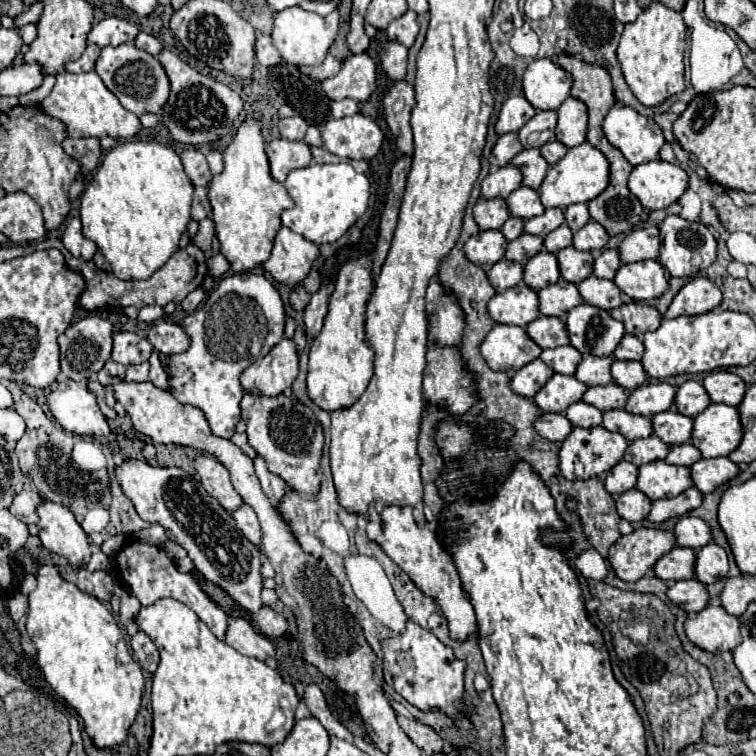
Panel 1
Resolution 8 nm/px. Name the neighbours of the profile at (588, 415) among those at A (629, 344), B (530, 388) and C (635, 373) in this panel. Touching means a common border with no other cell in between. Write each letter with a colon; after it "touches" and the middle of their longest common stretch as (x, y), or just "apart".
A: apart
B: apart
C: apart

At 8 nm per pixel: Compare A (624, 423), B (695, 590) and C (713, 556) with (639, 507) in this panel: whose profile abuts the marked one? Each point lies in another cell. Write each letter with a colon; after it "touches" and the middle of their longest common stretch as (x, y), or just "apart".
A: apart
B: apart
C: apart

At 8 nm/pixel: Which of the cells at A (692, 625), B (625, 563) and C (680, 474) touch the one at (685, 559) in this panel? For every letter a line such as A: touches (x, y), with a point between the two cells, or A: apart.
A: apart
B: touches (663, 555)
C: apart

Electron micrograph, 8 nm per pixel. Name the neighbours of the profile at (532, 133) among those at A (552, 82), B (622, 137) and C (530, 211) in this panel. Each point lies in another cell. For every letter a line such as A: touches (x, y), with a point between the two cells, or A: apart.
A: touches (546, 109)
B: apart
C: apart

